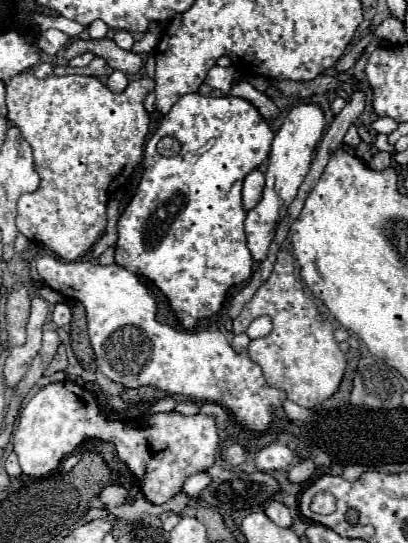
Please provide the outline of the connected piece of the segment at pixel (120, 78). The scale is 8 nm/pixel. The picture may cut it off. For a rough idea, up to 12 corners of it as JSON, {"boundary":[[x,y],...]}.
{"boundary":[[113,71],[107,77],[107,87],[121,93],[127,87],[127,75]]}

